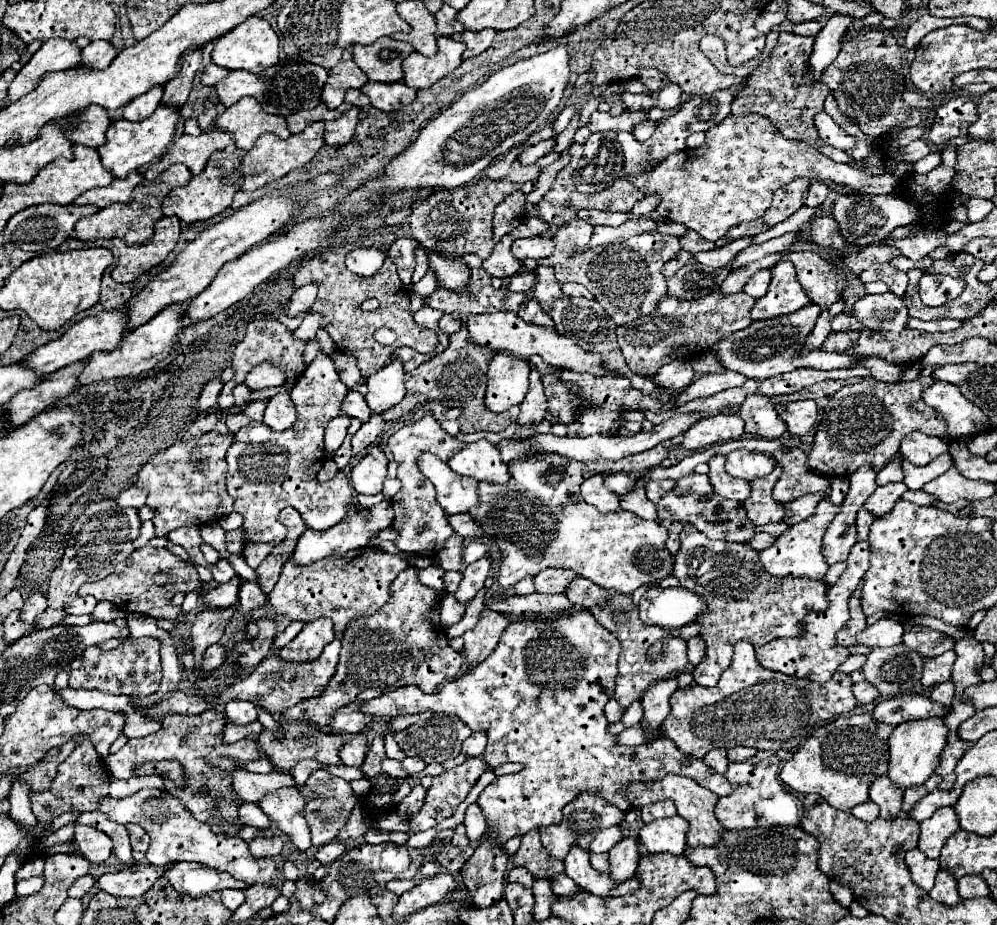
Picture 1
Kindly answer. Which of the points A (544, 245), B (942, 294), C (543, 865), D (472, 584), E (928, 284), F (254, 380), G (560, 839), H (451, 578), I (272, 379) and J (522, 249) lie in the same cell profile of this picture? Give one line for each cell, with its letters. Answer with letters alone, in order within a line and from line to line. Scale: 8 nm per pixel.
A J
B E
C
D
F I
G
H

